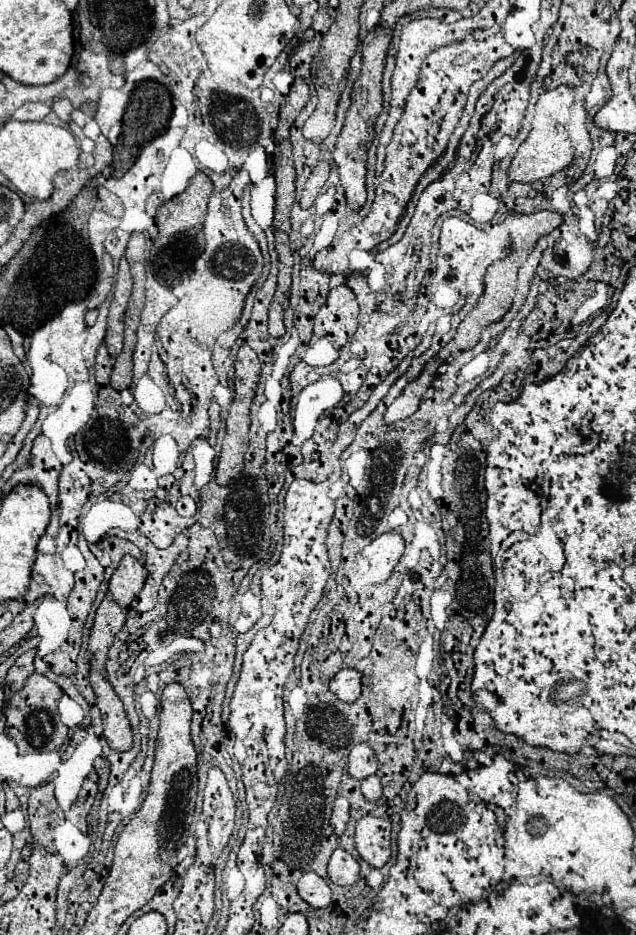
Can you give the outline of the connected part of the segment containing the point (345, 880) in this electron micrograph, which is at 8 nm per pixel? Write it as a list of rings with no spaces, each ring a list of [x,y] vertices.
[[[343,847],[335,849],[329,859],[329,879],[337,885],[353,885],[359,879],[359,861]]]

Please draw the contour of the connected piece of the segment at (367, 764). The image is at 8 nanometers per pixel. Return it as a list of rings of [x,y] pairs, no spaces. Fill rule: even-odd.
[[[359,743],[357,747],[351,749],[347,759],[349,775],[353,775],[355,779],[365,779],[369,775],[375,775],[377,769],[379,769],[379,763],[369,743]]]

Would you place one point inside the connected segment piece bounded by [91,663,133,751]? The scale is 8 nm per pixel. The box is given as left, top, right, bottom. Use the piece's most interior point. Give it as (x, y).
(118, 732)

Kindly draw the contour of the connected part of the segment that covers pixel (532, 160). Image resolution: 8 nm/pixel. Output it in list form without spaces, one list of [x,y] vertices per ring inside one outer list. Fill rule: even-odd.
[[[561,85],[561,87],[557,87],[553,91],[547,91],[539,97],[531,133],[523,141],[523,145],[519,147],[517,155],[511,161],[511,167],[509,167],[509,179],[511,181],[525,181],[525,183],[539,181],[539,179],[555,175],[557,171],[565,169],[573,161],[575,147],[569,139],[569,131],[567,131],[573,99],[575,99],[575,93],[567,85]]]

